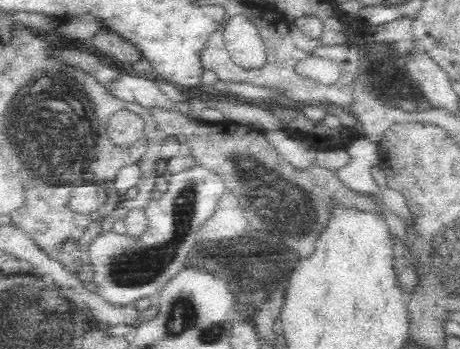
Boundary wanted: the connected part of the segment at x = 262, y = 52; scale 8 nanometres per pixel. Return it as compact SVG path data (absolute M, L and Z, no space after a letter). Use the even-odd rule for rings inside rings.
M234 17L226 21L222 35L228 55L238 67L246 71L258 71L268 63L266 45L258 35L258 27L250 19Z

